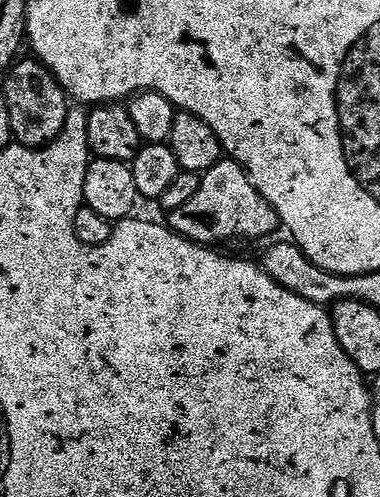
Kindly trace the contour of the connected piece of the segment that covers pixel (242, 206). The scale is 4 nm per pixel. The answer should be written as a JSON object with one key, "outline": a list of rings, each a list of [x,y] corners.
{"outline":[[[232,160],[216,162],[212,168],[200,175],[195,196],[191,196],[191,200],[187,200],[179,208],[168,211],[167,218],[169,218],[167,219],[169,229],[207,247],[217,244],[213,242],[233,242],[236,238],[241,242],[253,242],[256,238],[265,238],[268,234],[279,230],[279,219],[275,208],[271,208],[268,200],[250,184],[245,169]]]}

